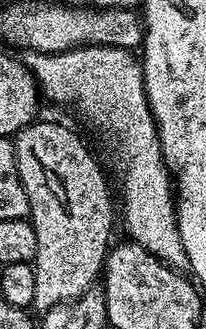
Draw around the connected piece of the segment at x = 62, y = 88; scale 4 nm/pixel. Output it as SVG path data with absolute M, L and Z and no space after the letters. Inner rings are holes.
M87 44L83 48L73 48L70 52L29 52L26 57L23 63L36 78L40 95L44 99L46 96L51 103L78 112L83 119L90 120L97 128L112 130L117 140L117 156L121 159L121 172L125 175L125 226L129 230L128 239L155 254L173 271L188 273L187 250L183 250L183 238L179 238L175 192L171 187L169 169L161 157L157 123L153 121L147 102L145 75L141 69L140 59L130 49L113 48L110 44Z

